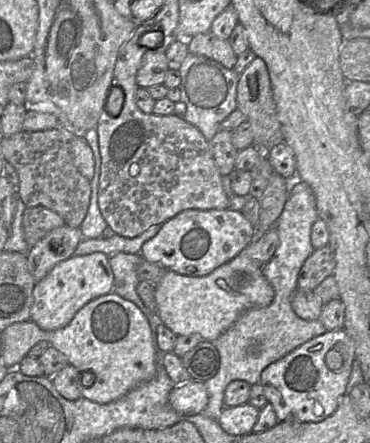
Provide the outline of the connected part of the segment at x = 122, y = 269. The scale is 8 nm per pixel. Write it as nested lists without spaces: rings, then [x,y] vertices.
[[[116,253],[109,255],[109,263],[114,275],[113,292],[122,298],[134,303],[146,316],[152,314],[140,299],[137,293],[137,286],[140,282],[137,276],[137,269],[144,260],[139,254]]]

